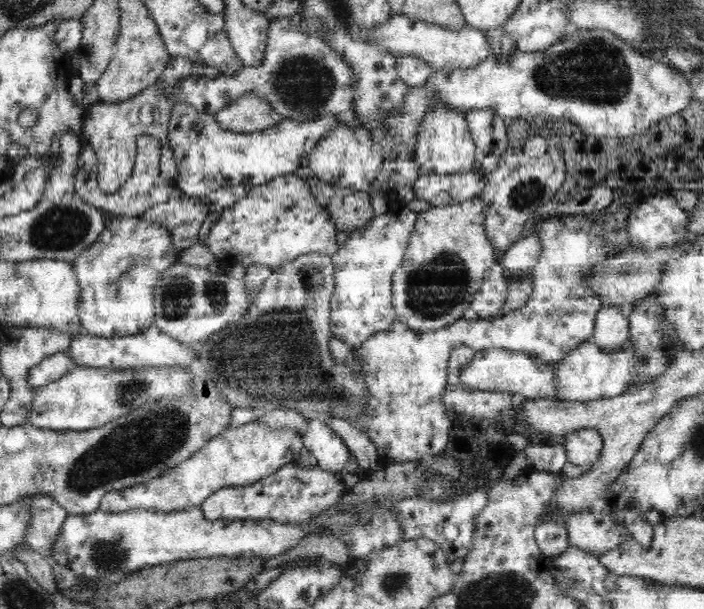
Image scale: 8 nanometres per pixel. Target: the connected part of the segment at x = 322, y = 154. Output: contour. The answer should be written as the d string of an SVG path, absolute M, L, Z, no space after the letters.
M336 124L309 154L308 171L314 179L346 187L353 191L371 193L376 188L376 174L382 164L380 145L372 140L370 132L364 128L356 128L353 124Z

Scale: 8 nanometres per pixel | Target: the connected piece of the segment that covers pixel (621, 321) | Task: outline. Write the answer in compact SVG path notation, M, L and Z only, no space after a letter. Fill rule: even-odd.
M603 304L596 312L592 341L604 352L618 352L629 344L629 313L626 307Z

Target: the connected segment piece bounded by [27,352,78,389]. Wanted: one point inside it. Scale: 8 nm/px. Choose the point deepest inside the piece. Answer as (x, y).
(47, 371)

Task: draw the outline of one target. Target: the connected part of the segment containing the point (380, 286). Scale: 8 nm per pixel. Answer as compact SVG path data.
M396 205L391 211L375 216L368 227L342 237L339 249L331 256L335 271L331 332L351 350L365 344L377 332L388 330L396 320L393 277L403 264L418 215L406 205Z

